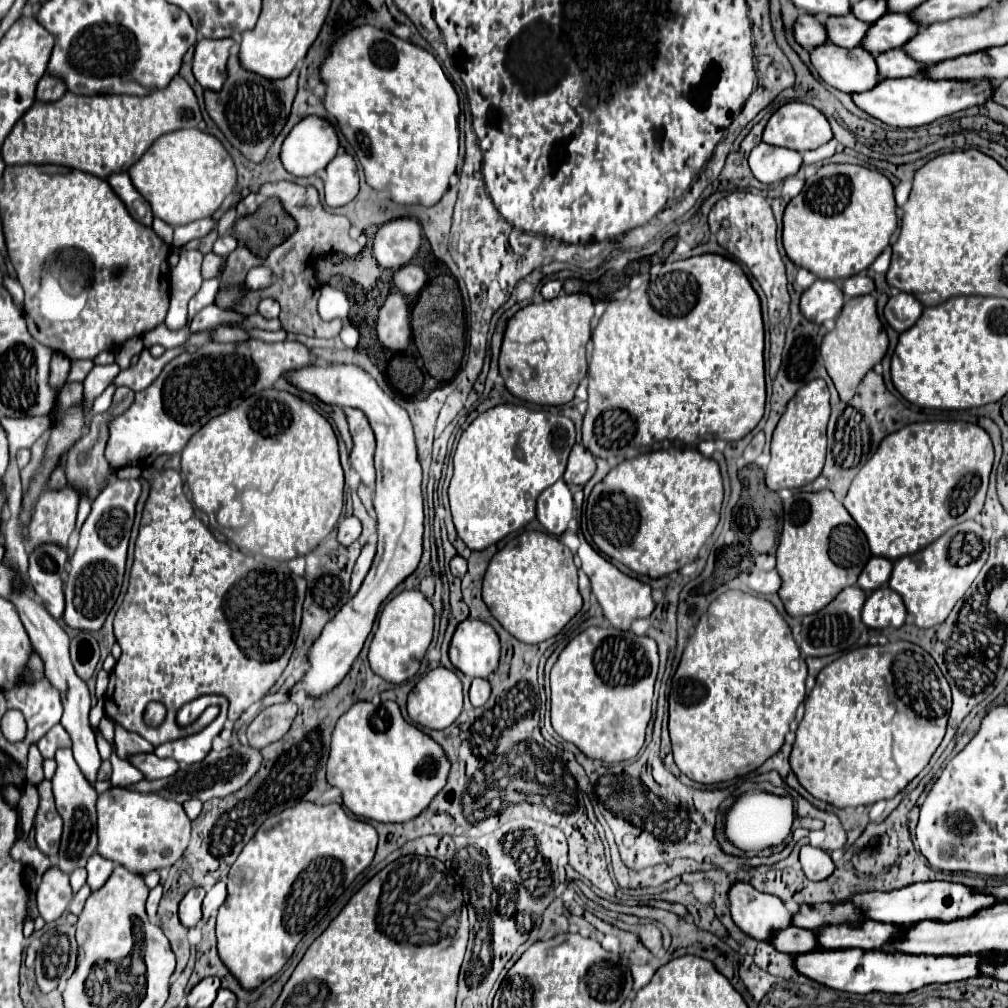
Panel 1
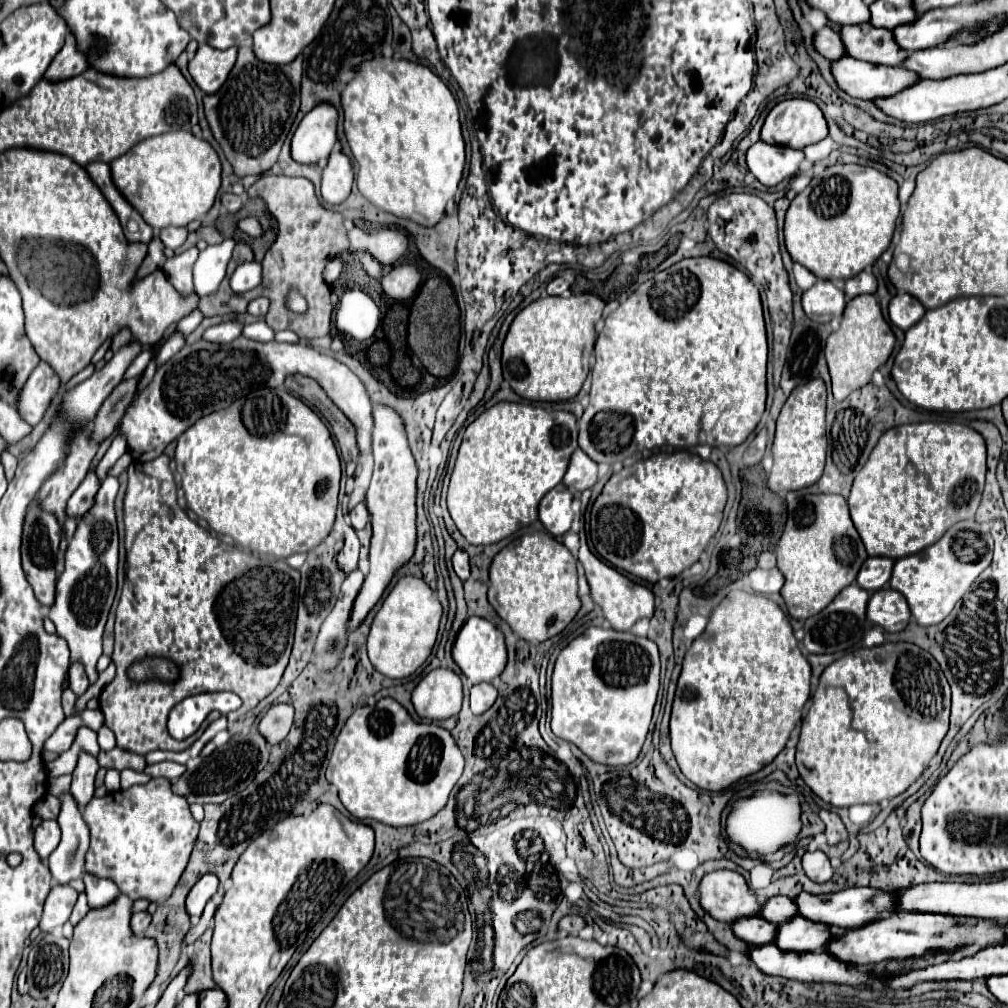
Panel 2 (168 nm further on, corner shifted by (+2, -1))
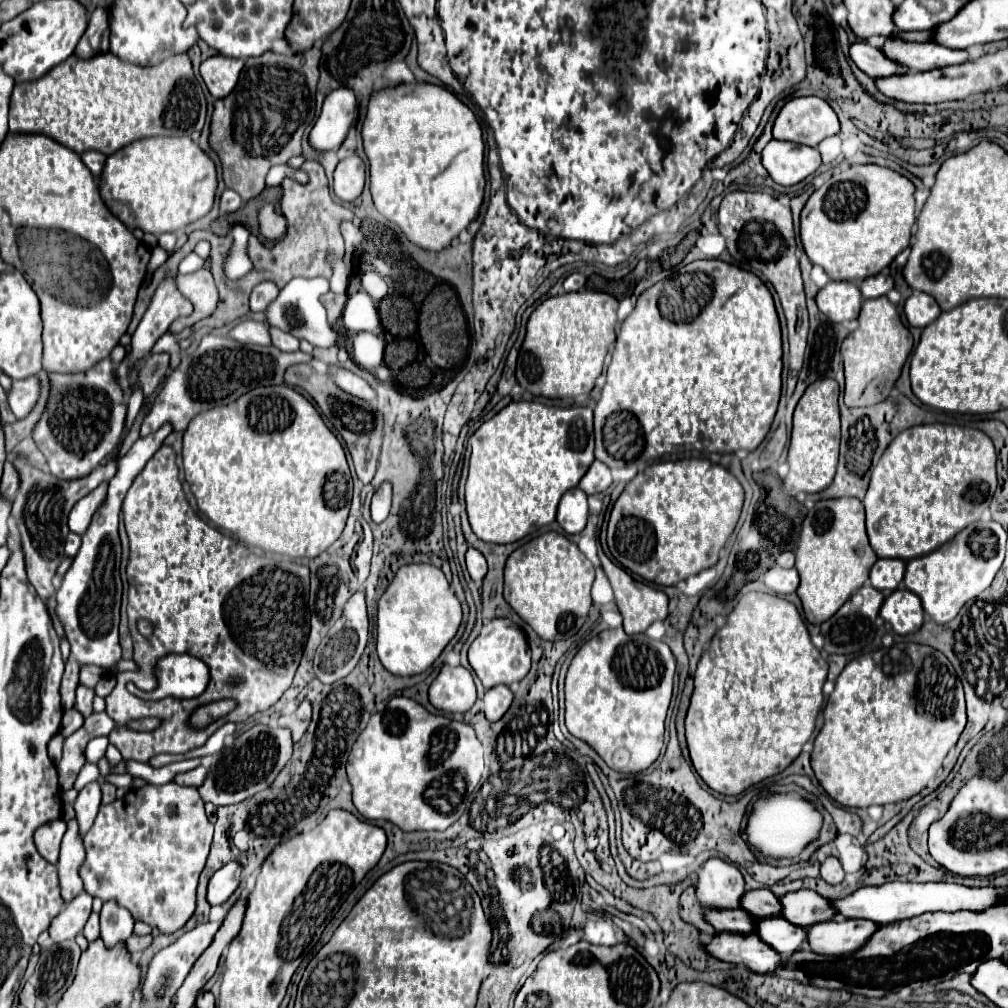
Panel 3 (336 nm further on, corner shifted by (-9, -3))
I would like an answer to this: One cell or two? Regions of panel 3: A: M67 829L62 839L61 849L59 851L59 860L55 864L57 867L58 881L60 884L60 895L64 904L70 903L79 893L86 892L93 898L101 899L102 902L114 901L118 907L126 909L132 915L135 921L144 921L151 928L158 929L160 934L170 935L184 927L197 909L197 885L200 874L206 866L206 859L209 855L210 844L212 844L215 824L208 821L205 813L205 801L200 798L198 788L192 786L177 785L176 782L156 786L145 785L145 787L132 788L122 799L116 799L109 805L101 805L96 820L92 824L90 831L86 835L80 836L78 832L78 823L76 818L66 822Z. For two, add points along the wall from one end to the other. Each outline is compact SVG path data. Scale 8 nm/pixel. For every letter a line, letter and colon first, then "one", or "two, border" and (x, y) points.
A: two, border (82, 837), (81, 843), (85, 854), (77, 874), (81, 880), (83, 891)

